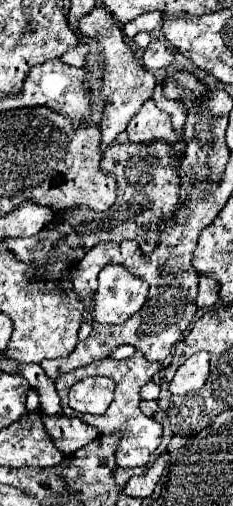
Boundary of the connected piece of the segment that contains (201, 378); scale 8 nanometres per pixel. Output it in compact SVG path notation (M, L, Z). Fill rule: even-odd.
M206 351L193 354L181 365L173 378L173 392L187 394L199 390L210 374L210 355Z

